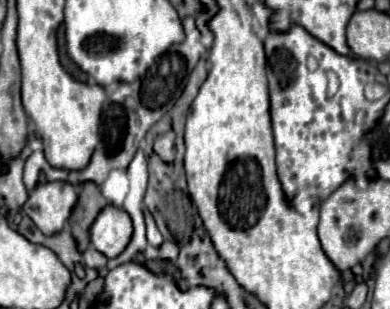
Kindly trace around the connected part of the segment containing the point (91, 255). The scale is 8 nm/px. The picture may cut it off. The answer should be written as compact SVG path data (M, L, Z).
M90 246L90 248L84 252L84 262L86 262L86 266L88 266L88 268L98 270L98 274L100 274L100 276L104 276L104 274L108 272L108 268L106 268L108 258L106 258L102 252L98 252L94 246Z

